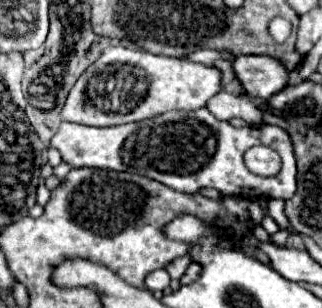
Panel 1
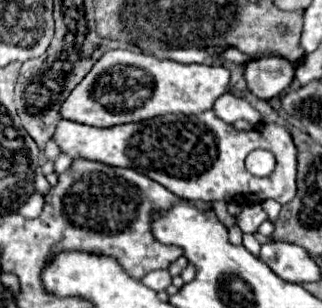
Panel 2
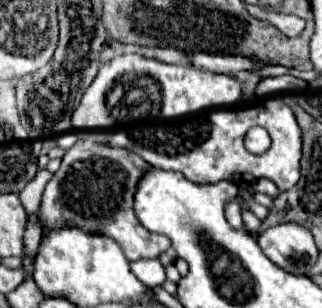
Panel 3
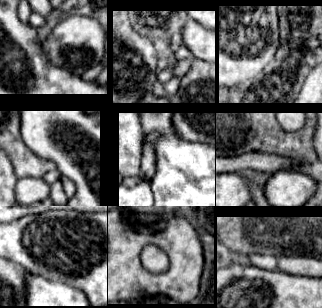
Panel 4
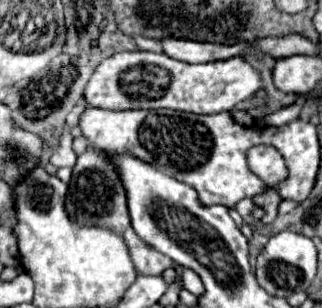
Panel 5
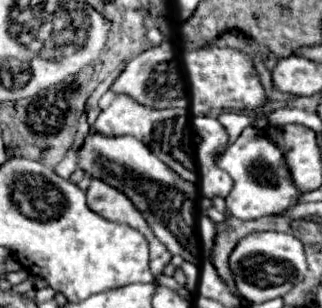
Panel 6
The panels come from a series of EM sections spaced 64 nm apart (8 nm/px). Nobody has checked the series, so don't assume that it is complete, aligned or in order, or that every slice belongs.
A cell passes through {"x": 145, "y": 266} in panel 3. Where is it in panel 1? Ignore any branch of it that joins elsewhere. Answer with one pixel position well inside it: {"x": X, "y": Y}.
{"x": 159, "y": 280}

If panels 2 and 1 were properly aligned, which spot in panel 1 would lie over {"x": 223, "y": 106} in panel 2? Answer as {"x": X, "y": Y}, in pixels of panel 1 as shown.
{"x": 224, "y": 104}

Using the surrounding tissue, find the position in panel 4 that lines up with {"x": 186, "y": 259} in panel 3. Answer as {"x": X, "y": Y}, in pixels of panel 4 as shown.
{"x": 73, "y": 177}

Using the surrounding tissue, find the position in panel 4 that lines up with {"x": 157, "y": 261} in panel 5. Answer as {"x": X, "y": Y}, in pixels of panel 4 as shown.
{"x": 37, "y": 166}

